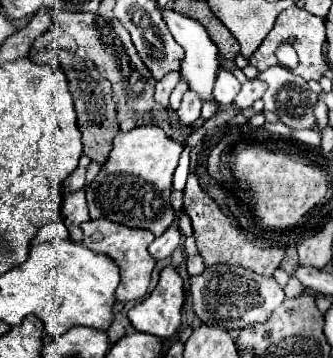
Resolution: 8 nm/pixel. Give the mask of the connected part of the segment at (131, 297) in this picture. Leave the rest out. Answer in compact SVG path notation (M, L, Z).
M95 219L95 221L85 221L81 223L81 229L85 233L83 245L95 253L105 253L109 255L117 267L121 269L121 283L117 287L117 301L137 301L147 295L147 287L151 283L151 271L155 267L155 259L149 255L147 247L155 239L151 231L145 229L131 229L119 223L113 223L109 219Z

